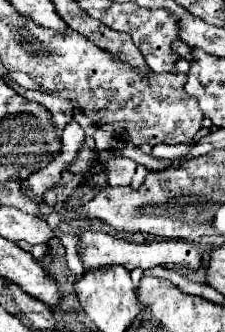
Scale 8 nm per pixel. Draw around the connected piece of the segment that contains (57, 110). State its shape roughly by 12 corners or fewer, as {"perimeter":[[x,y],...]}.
{"perimeter":[[23,91],[29,101],[37,101],[53,115],[57,135],[71,121],[73,103],[41,91]]}

